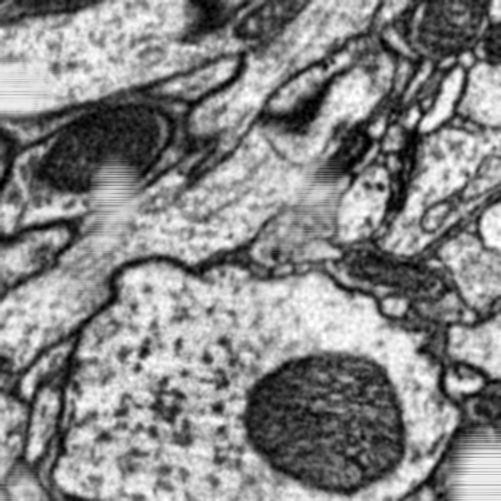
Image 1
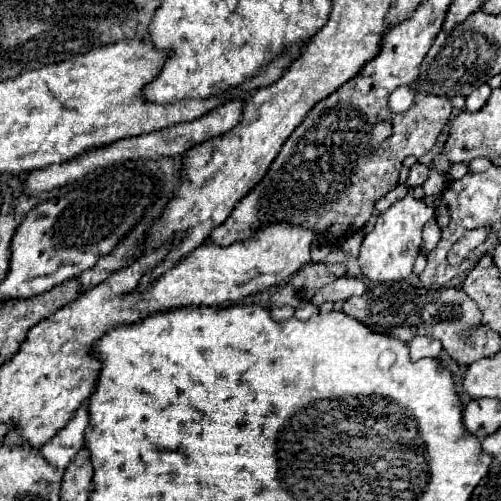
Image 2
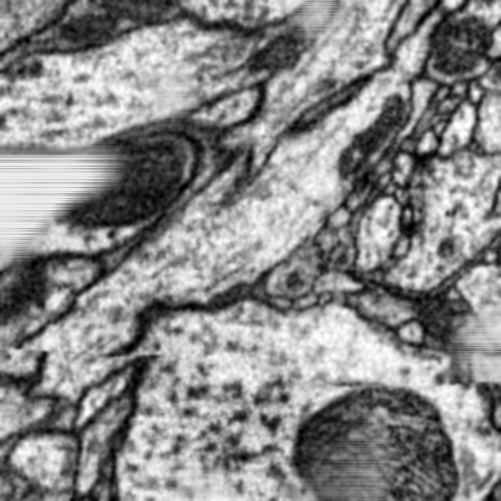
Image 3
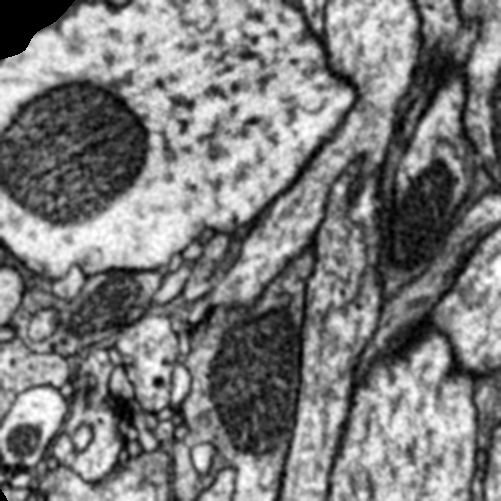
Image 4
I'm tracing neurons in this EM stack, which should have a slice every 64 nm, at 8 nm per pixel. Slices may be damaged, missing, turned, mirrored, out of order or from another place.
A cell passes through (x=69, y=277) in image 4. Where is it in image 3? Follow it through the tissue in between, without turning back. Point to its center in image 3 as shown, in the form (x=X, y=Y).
(x=413, y=332)

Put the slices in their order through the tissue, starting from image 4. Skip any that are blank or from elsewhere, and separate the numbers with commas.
4, 2, 1, 3

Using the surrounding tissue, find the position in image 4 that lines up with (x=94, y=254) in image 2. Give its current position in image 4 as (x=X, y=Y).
(x=397, y=188)

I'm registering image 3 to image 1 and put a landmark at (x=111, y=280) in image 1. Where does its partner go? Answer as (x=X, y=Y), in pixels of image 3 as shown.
(x=128, y=320)

